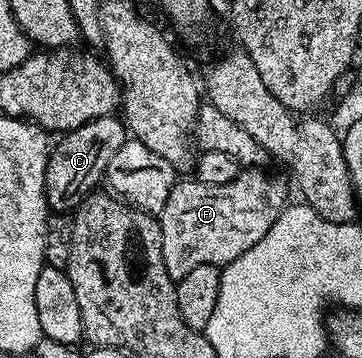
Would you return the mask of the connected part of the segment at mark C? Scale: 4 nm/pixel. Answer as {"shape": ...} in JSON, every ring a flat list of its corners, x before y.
{"shape":[[115,114,98,117,78,129,67,132,60,144,51,148,46,167,44,192,49,208,56,213,72,213,83,199,101,186,110,157,126,142,126,124]]}

